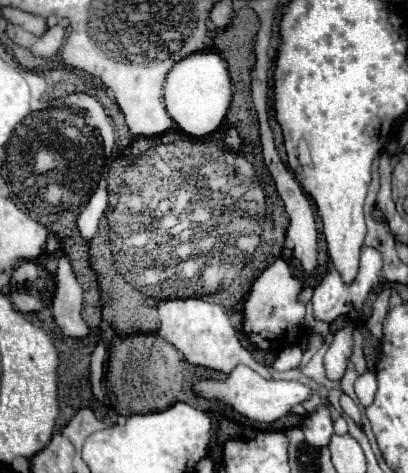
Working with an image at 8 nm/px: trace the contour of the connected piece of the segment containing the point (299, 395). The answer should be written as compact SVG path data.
M237 366L225 382L215 382L215 380L203 380L197 382L193 386L193 390L197 394L201 394L203 398L219 398L221 402L233 406L237 412L241 412L243 416L257 420L257 422L265 422L271 424L275 420L279 420L281 416L289 414L293 406L309 400L313 396L311 388L301 384L301 382L293 382L293 380L267 380L263 376L259 376L255 370L247 368L247 366Z

